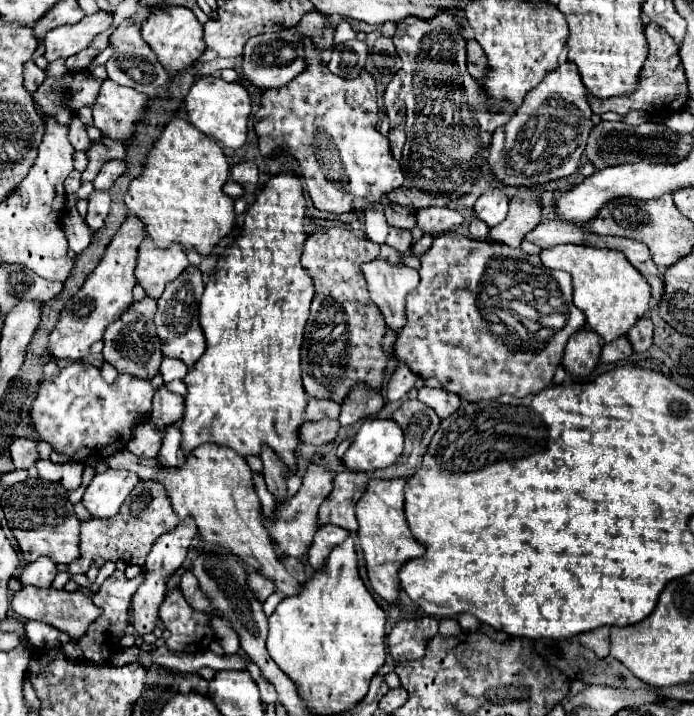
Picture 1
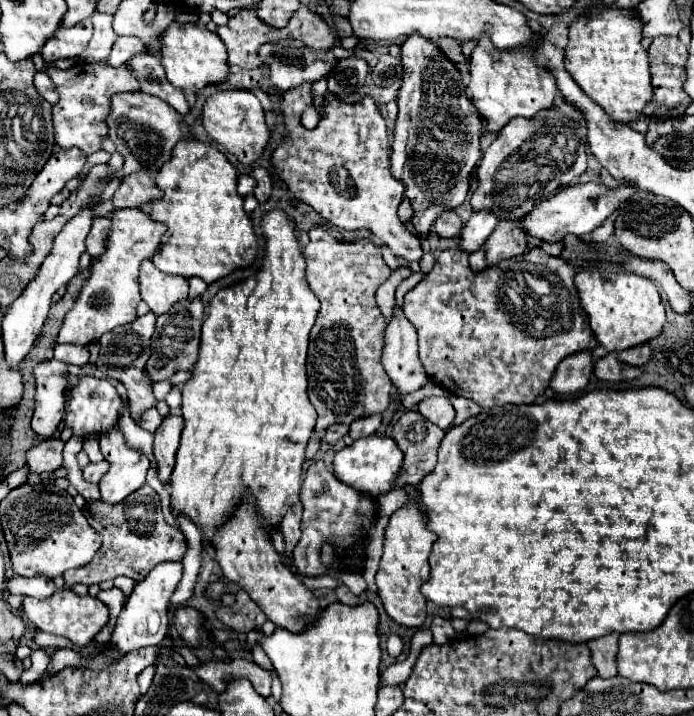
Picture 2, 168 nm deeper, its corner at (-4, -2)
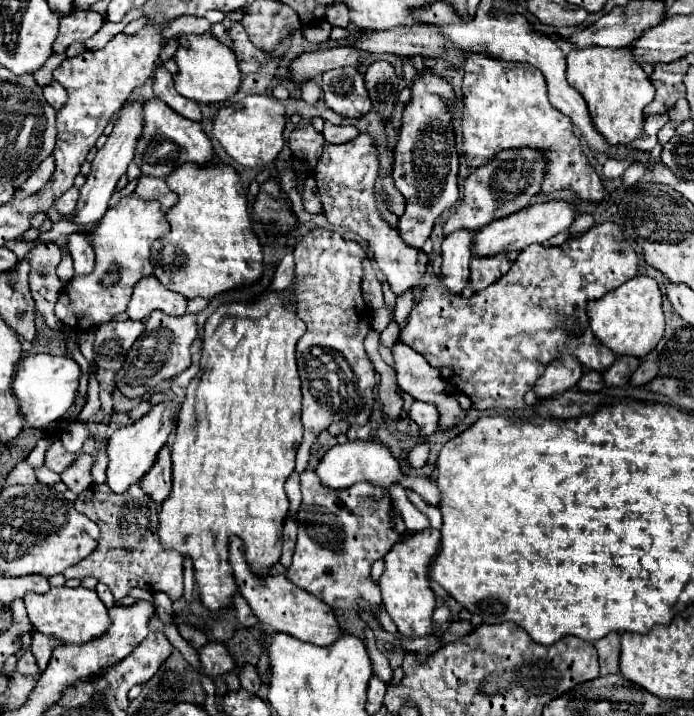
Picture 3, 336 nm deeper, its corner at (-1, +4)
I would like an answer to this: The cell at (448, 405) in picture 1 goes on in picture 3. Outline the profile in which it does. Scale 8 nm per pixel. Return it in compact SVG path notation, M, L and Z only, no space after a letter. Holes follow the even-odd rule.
M415 400L409 410L409 418L421 426L423 436L429 436L439 428L439 410L435 404L429 404L429 402Z

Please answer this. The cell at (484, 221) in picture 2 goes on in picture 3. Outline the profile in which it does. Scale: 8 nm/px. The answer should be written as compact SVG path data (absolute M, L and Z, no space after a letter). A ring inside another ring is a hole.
M457 230L445 236L443 240L443 276L445 286L451 292L461 292L469 278L469 260L471 260L471 246L473 246L473 230Z

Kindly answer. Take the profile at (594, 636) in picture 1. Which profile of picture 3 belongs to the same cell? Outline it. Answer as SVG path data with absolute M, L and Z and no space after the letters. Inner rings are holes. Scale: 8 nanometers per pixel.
M611 632L601 640L593 642L595 650L599 652L599 666L601 674L615 674L619 672L619 634Z

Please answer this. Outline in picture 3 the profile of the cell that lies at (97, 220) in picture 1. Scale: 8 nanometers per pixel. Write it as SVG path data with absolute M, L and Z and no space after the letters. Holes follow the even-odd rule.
M75 232L73 236L69 236L75 274L89 274L95 266L95 250L91 244L91 234L93 232Z

